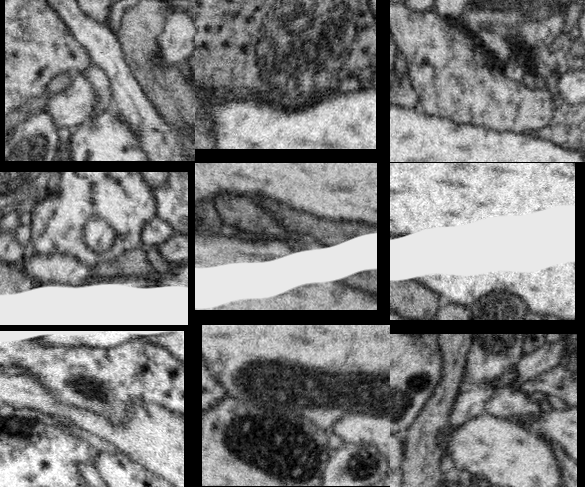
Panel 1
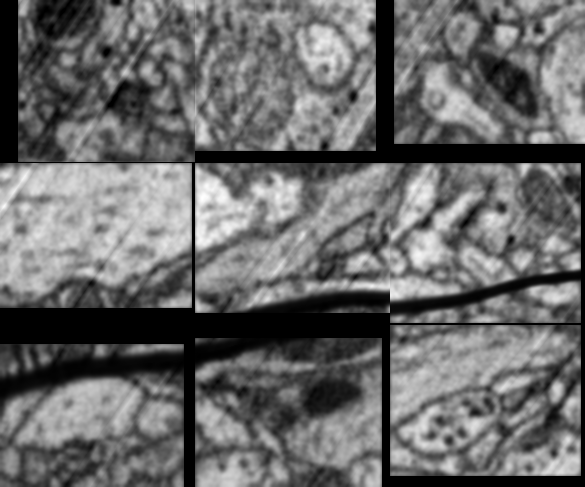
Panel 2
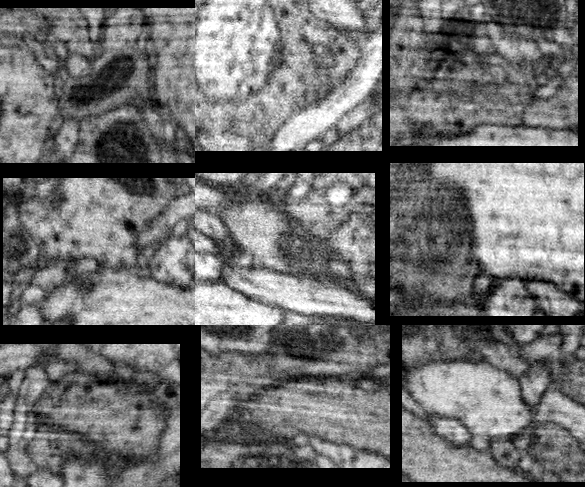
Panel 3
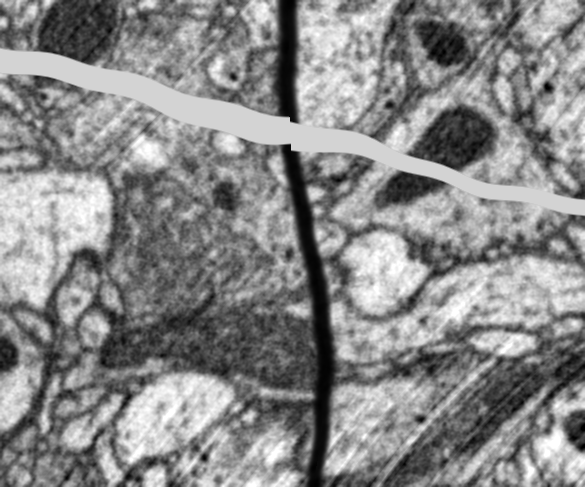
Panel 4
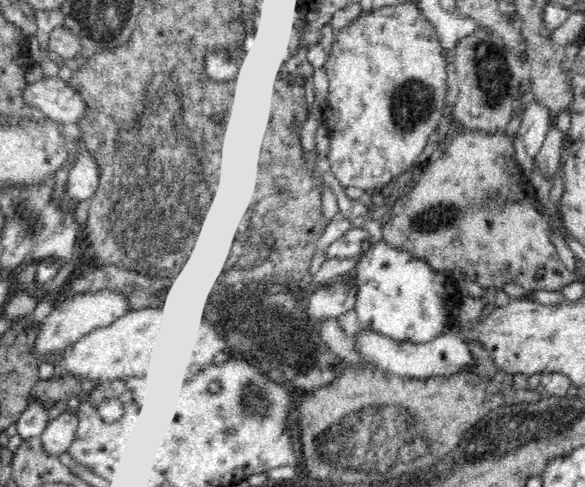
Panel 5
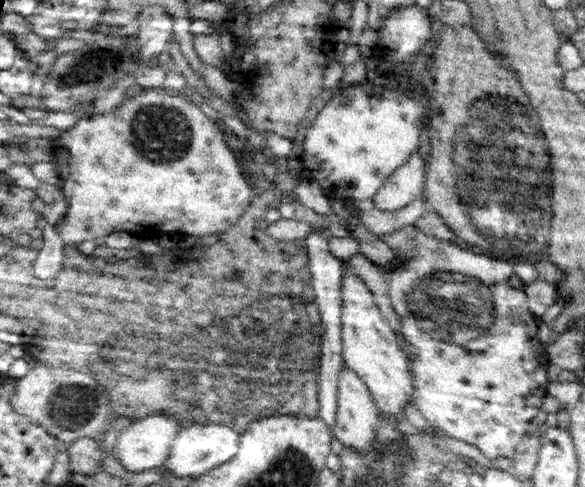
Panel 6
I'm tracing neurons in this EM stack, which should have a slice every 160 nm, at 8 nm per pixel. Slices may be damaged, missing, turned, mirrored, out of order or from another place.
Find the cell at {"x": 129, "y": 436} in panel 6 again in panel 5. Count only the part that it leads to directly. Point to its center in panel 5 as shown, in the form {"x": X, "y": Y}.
{"x": 53, "y": 98}

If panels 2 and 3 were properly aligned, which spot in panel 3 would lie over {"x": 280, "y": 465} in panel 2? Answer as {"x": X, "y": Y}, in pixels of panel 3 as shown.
{"x": 308, "y": 451}

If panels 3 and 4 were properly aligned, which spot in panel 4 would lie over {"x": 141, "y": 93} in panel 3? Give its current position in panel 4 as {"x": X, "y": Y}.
{"x": 435, "y": 78}

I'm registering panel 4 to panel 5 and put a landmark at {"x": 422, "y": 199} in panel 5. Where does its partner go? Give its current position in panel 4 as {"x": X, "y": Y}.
{"x": 377, "y": 178}

